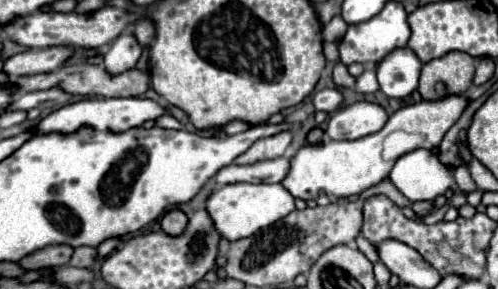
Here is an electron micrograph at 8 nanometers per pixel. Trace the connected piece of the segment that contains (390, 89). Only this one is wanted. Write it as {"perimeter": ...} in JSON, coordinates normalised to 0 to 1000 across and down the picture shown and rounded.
{"perimeter":[[[793,166],[753,228],[765,318],[781,339],[817,339],[841,291],[845,228],[825,166]]]}

